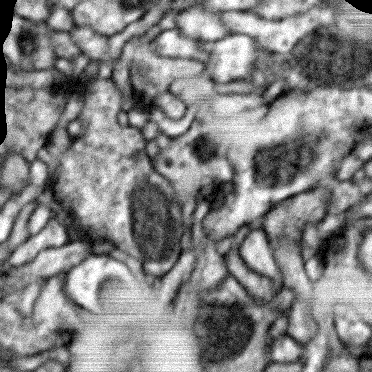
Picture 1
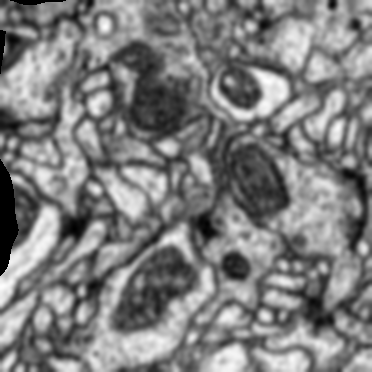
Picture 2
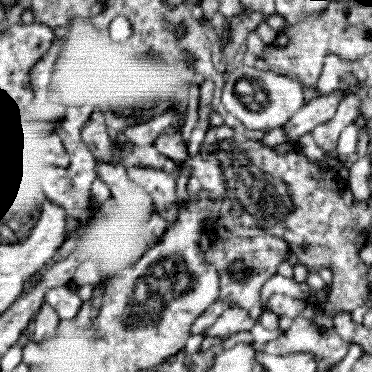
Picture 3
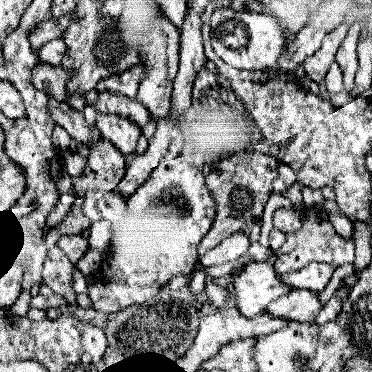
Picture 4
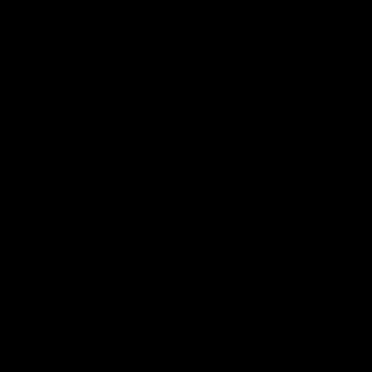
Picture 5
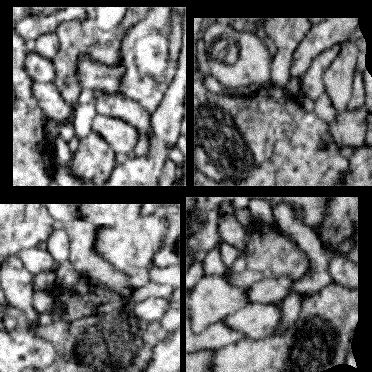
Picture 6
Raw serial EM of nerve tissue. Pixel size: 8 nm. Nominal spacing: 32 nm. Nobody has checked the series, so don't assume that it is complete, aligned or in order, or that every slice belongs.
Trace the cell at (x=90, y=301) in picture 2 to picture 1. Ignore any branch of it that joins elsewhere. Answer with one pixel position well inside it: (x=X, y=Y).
(x=365, y=149)

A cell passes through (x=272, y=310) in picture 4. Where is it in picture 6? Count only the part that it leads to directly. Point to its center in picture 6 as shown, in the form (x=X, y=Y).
(x=257, y=323)

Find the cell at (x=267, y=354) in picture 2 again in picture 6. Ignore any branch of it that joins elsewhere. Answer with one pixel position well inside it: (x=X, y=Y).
(x=266, y=292)

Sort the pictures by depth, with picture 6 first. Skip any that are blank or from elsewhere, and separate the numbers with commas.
6, 4, 1, 3, 2

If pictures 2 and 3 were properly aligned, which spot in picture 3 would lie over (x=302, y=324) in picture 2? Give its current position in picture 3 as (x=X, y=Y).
(x=305, y=331)

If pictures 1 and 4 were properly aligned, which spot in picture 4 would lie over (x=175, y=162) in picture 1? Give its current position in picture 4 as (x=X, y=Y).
(x=262, y=172)

